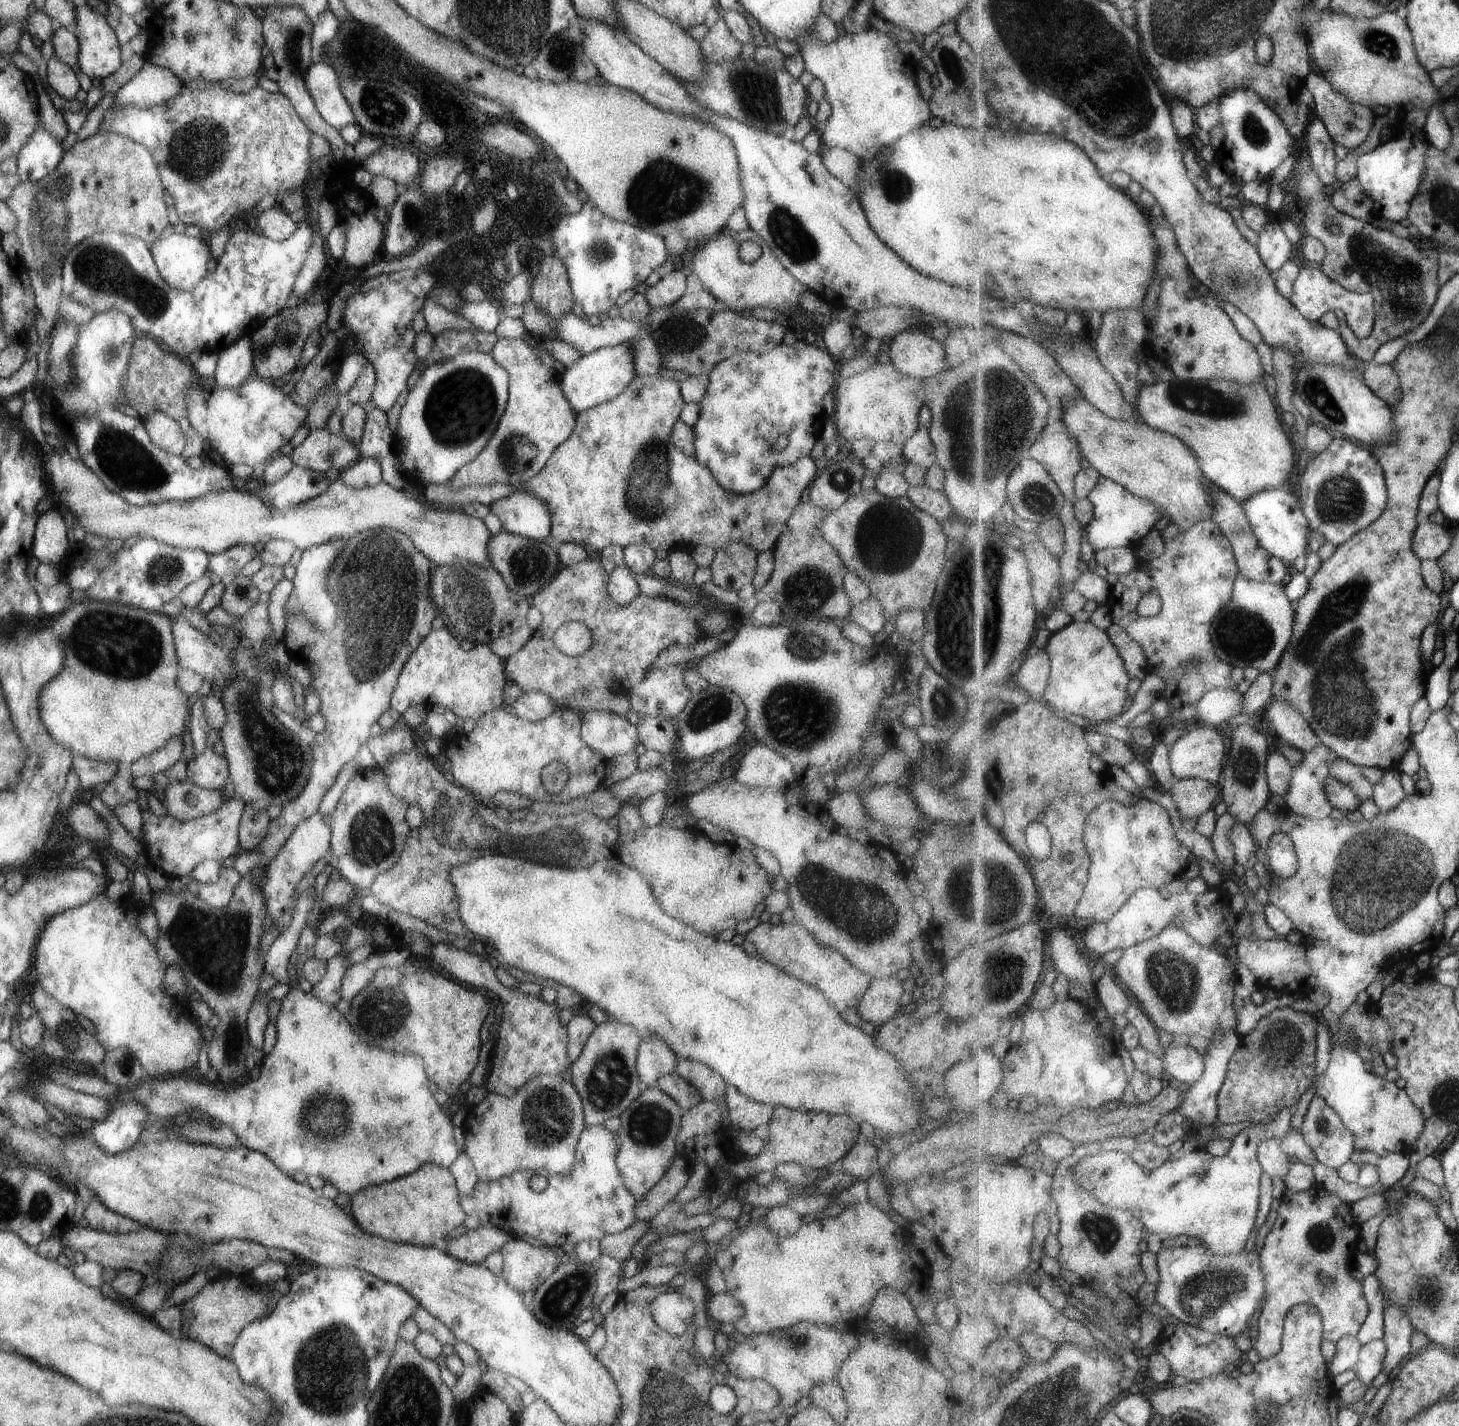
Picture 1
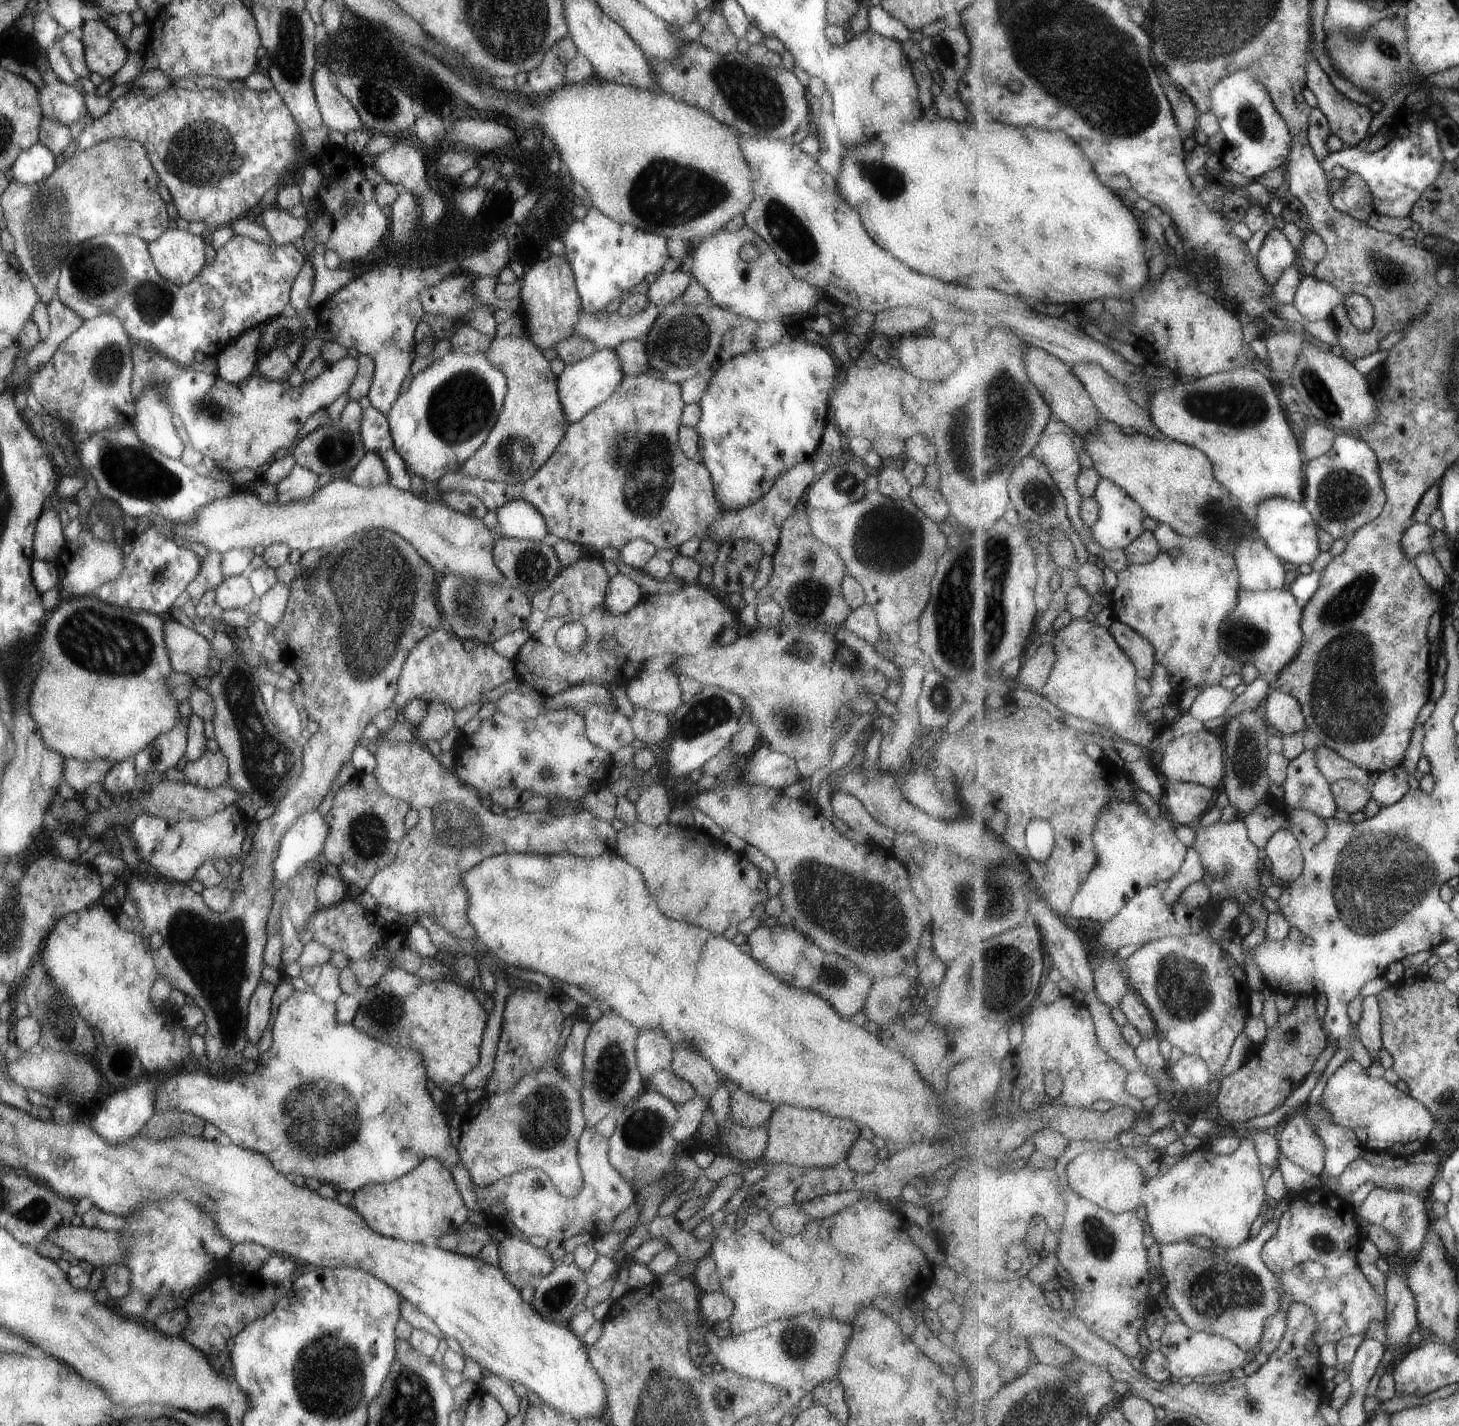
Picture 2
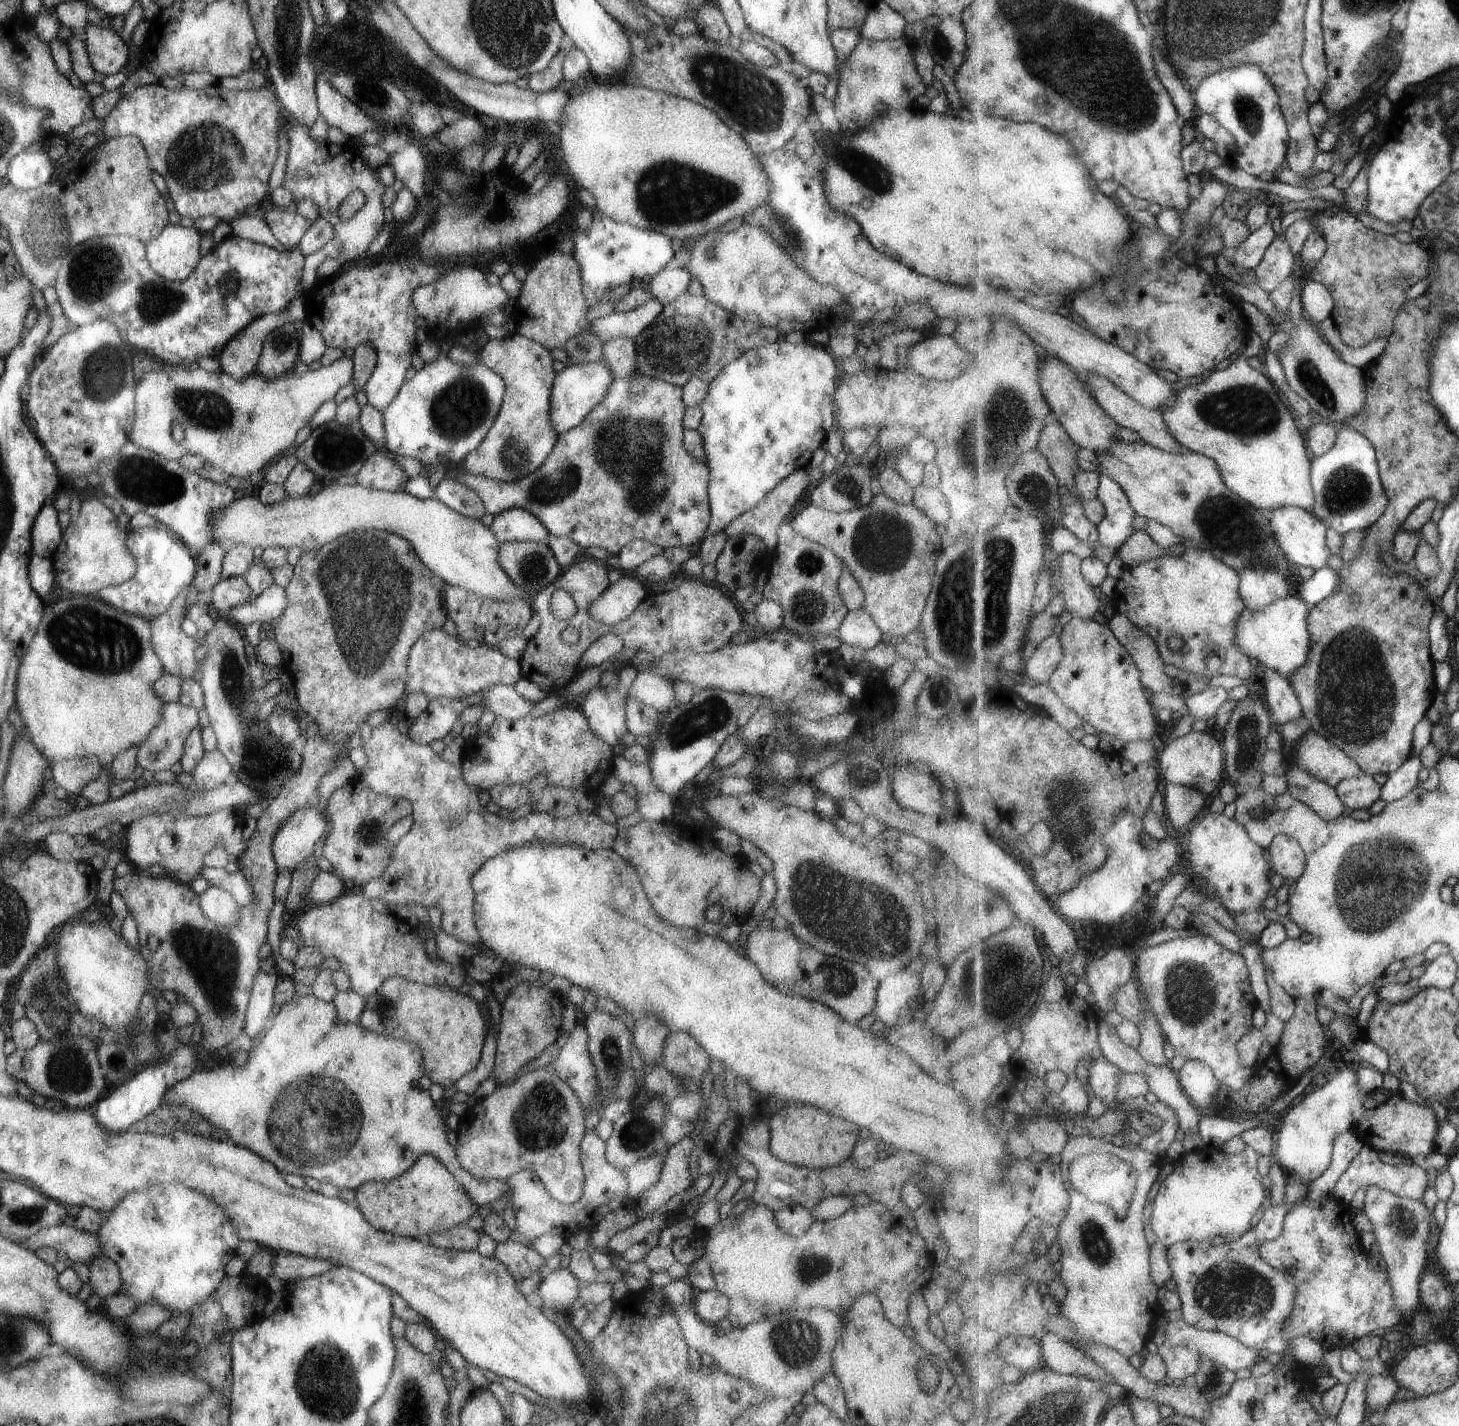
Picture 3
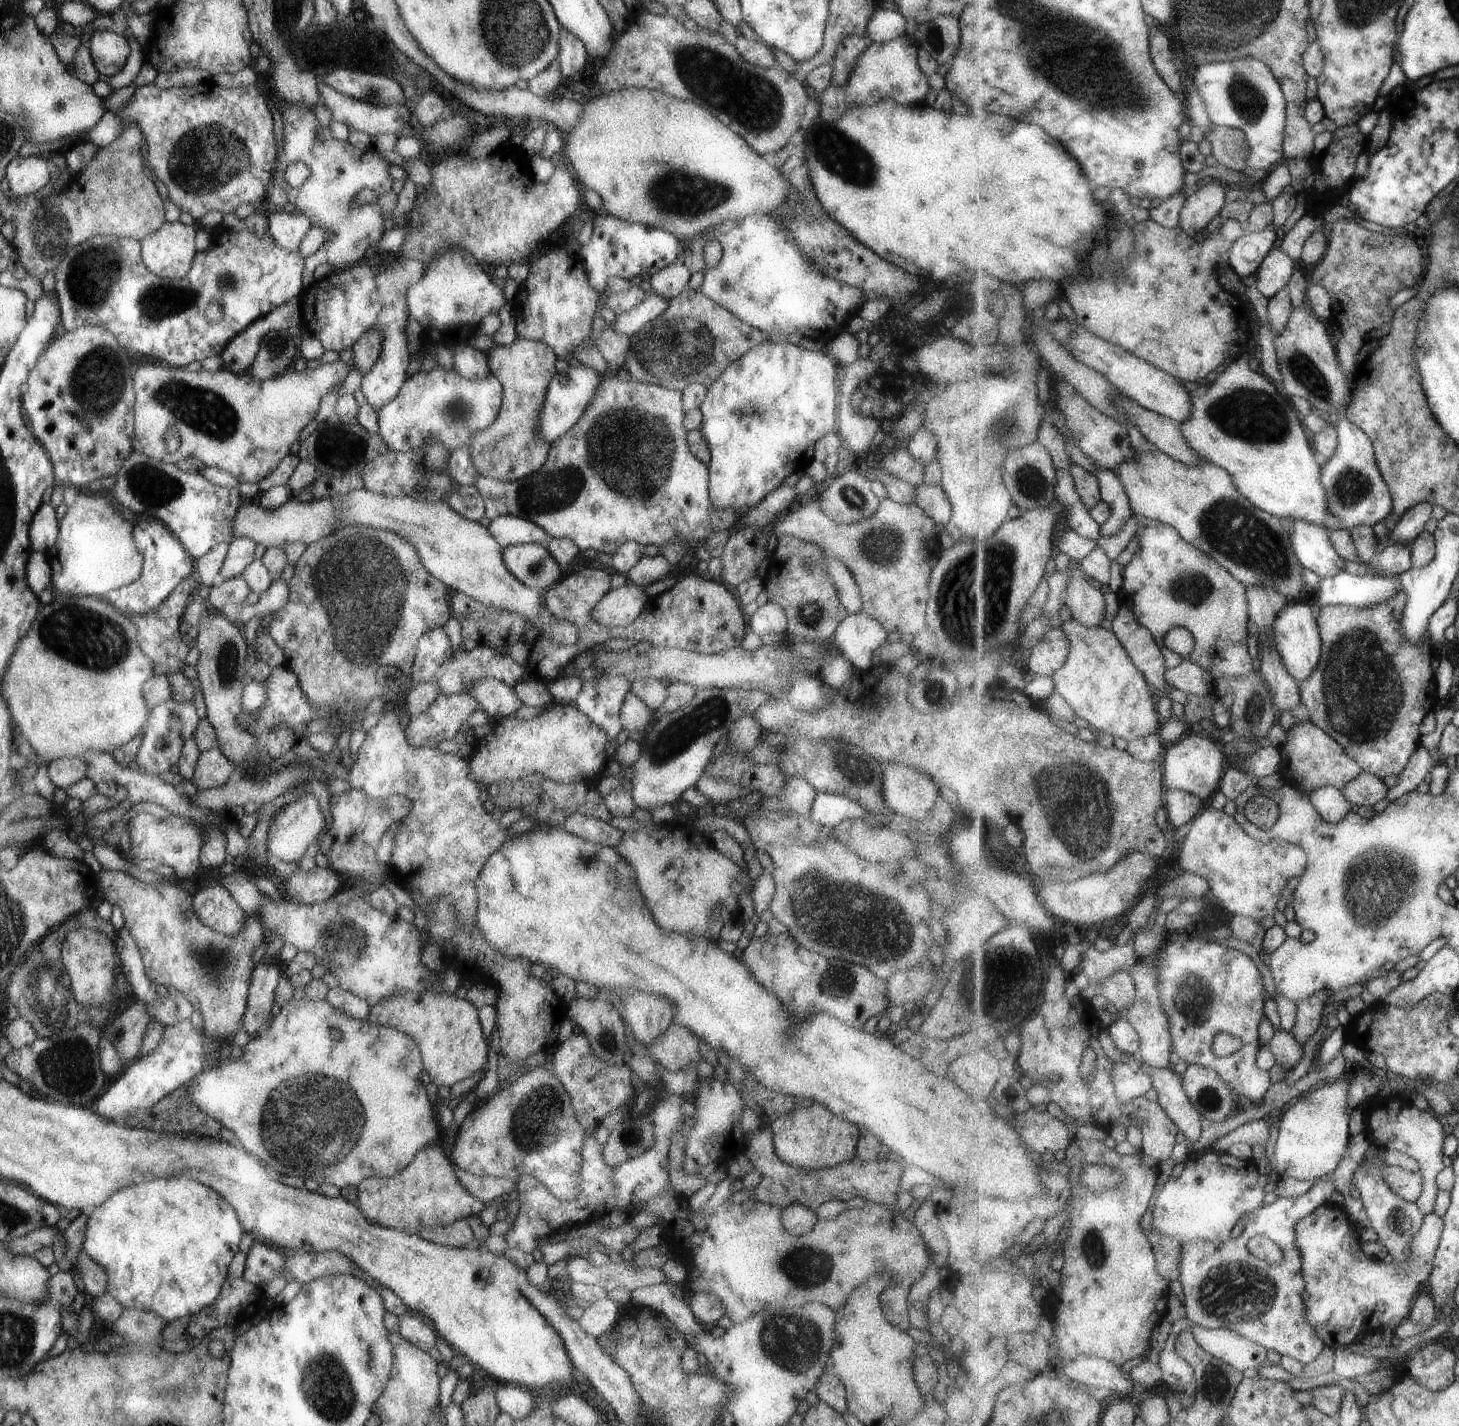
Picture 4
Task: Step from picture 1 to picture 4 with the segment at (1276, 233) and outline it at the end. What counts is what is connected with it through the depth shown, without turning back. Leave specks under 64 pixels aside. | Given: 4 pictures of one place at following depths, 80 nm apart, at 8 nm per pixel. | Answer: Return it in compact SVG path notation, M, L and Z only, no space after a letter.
M1279 245L1275 246L1265 257L1256 274L1256 286L1267 299L1288 286L1295 272L1295 261L1293 260L1294 258L1287 255Z

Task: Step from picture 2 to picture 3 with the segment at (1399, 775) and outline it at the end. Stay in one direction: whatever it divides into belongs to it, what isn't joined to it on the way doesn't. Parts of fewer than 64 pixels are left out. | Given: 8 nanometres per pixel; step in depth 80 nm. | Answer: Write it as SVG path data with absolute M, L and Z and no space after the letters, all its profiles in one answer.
M1411 756L1399 770L1387 776L1386 782L1382 785L1380 798L1389 804L1406 797L1417 786L1417 781L1422 779L1424 769L1420 756Z

